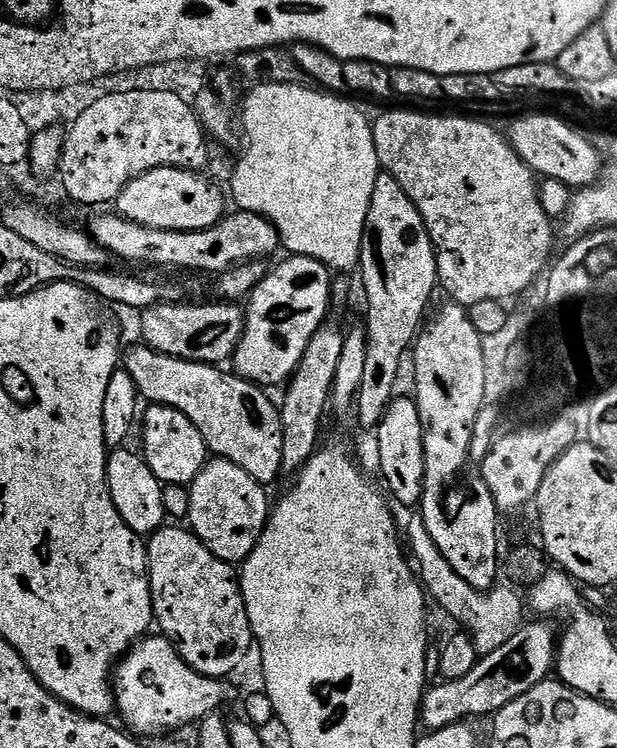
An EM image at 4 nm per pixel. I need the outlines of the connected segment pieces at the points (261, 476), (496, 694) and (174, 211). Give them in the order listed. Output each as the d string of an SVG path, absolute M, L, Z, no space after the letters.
M138 342L129 352L127 349L123 353L122 368L123 371L130 374L136 391L149 405L170 406L174 410L186 414L186 418L190 418L190 422L194 422L194 426L198 426L198 434L202 434L209 453L213 457L234 462L234 466L242 466L242 470L246 470L246 474L250 474L250 478L254 478L265 486L271 486L276 479L281 479L282 434L284 431L280 421L280 409L275 403L272 405L271 398L264 393L267 391L261 385L254 384L231 371L223 372L224 368L215 364L181 360L178 357L156 352L144 342Z
M536 618L533 621L533 624L532 621L524 623L518 634L506 642L506 646L479 657L470 674L457 680L433 683L436 685L433 688L431 685L420 700L419 723L423 727L425 724L428 732L437 732L472 718L468 716L495 717L497 712L514 702L514 698L522 698L526 690L534 690L534 686L549 679L556 663L558 628L548 618Z
M155 168L134 178L114 201L115 211L125 220L147 228L193 232L214 226L226 215L224 196L207 175L186 168Z

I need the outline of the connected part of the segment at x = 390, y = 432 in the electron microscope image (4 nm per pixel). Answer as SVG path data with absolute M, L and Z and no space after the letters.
M393 399L388 405L386 414L375 429L376 452L380 455L380 476L384 479L387 495L400 504L416 506L424 493L424 427L415 399L400 399Z

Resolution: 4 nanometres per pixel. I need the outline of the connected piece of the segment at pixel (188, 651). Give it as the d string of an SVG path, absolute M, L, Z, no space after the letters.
M165 526L147 537L148 581L152 591L152 614L159 631L172 641L180 657L198 674L213 678L227 678L230 670L245 657L254 637L244 595L240 592L237 569L216 557L197 538L195 532L184 526Z

